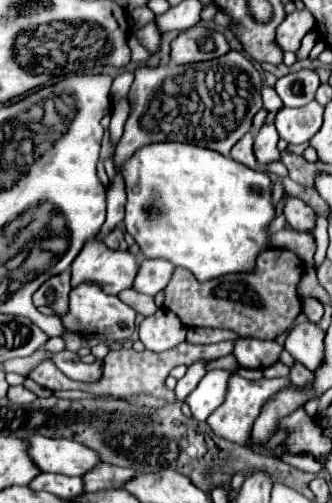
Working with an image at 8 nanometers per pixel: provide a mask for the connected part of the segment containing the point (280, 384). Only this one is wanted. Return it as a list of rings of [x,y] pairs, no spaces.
[[[233,374],[229,380],[229,388],[227,388],[227,398],[225,402],[217,408],[217,412],[213,412],[207,418],[207,424],[211,426],[211,430],[215,432],[215,436],[225,438],[229,442],[235,442],[243,448],[249,448],[251,452],[259,454],[259,456],[267,456],[267,458],[281,458],[275,454],[275,448],[267,448],[267,444],[251,444],[251,424],[255,422],[255,416],[259,416],[259,412],[263,410],[263,404],[267,404],[267,400],[271,400],[271,396],[275,396],[275,392],[279,392],[279,388],[287,388],[287,384],[293,384],[291,378],[259,378],[259,380],[245,380],[239,374]]]

